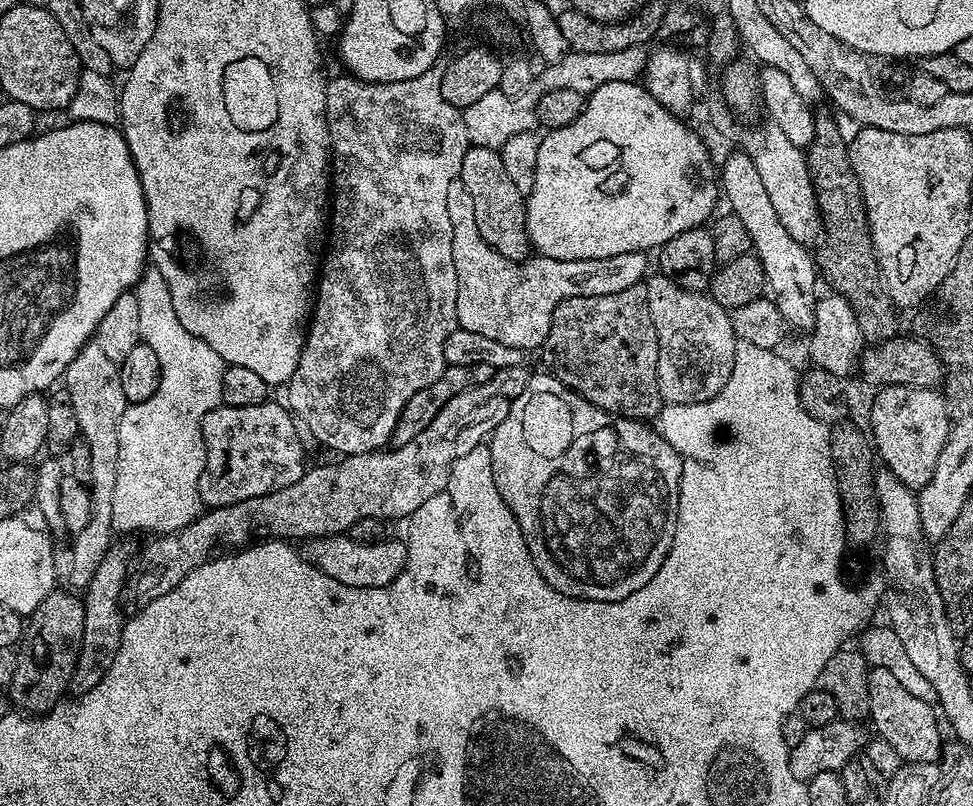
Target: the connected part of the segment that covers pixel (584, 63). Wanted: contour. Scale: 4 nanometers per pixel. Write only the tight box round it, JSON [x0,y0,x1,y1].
[463,45,651,150]

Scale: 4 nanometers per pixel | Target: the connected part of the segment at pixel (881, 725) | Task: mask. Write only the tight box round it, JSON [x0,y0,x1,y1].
[868,668,941,764]

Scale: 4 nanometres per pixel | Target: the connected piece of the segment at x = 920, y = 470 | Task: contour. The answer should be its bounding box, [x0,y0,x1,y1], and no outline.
[868,384,954,490]

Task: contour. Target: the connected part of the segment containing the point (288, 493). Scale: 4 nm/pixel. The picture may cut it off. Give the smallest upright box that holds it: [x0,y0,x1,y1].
[123,367,530,610]

